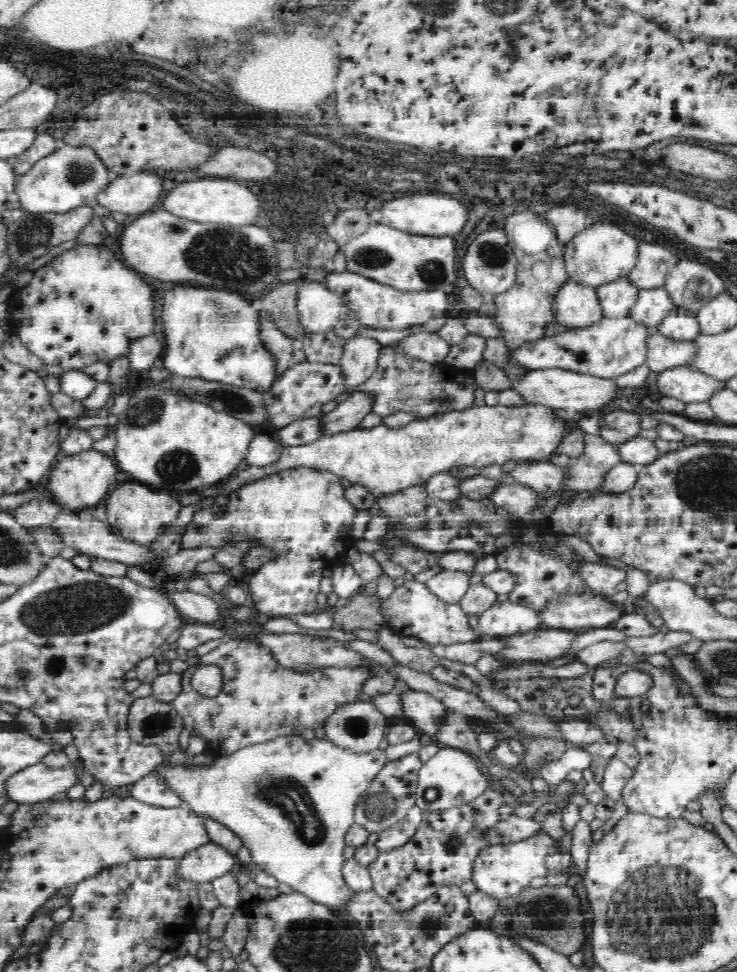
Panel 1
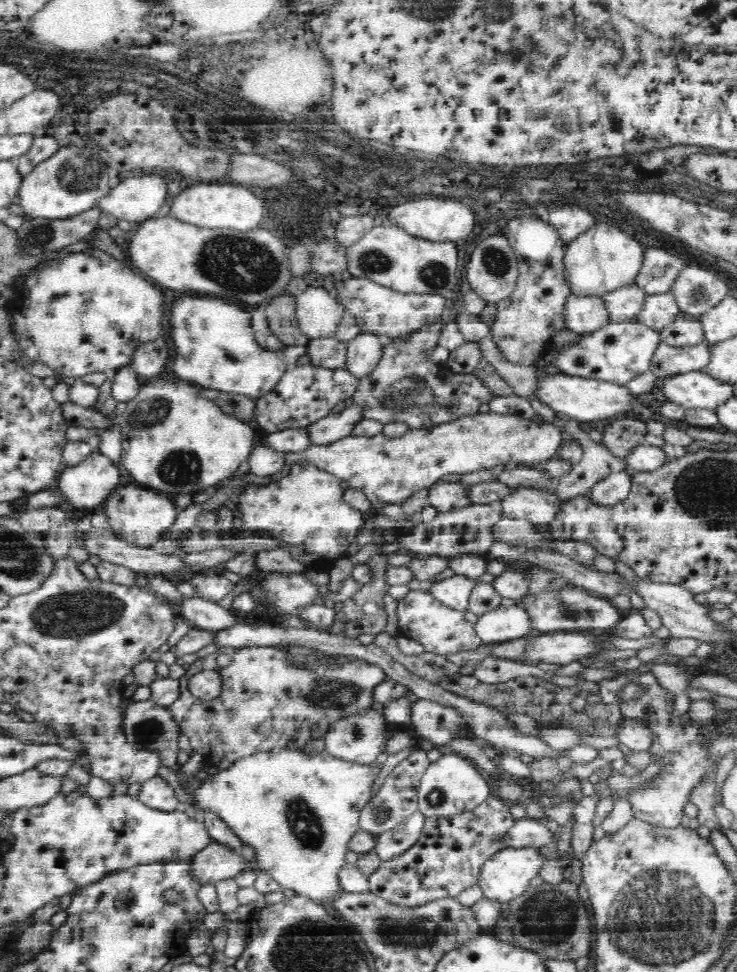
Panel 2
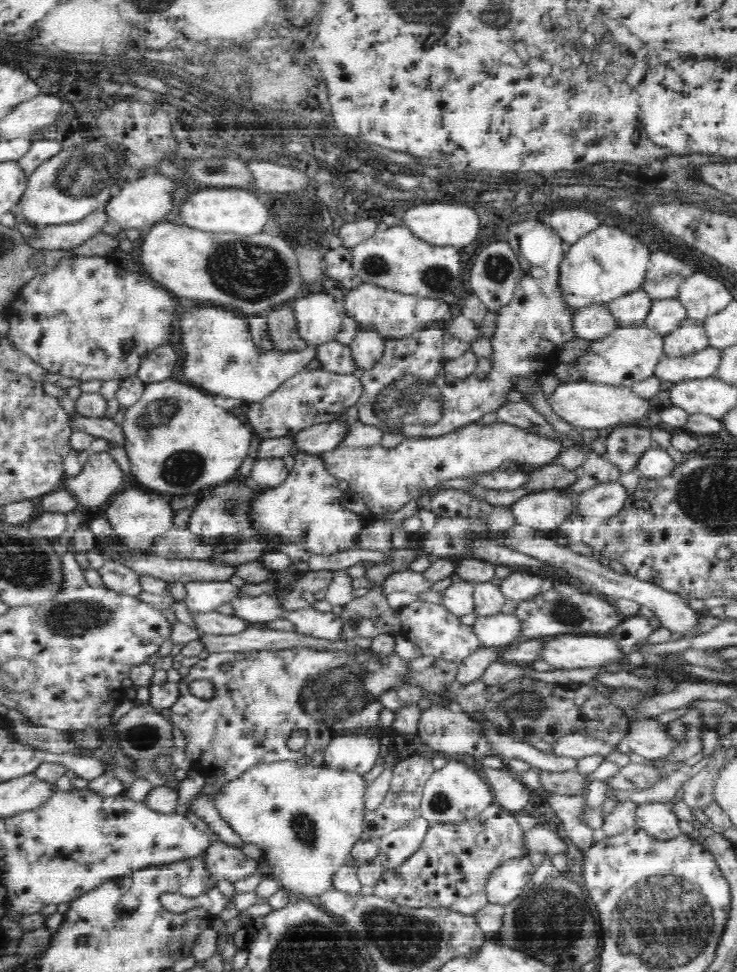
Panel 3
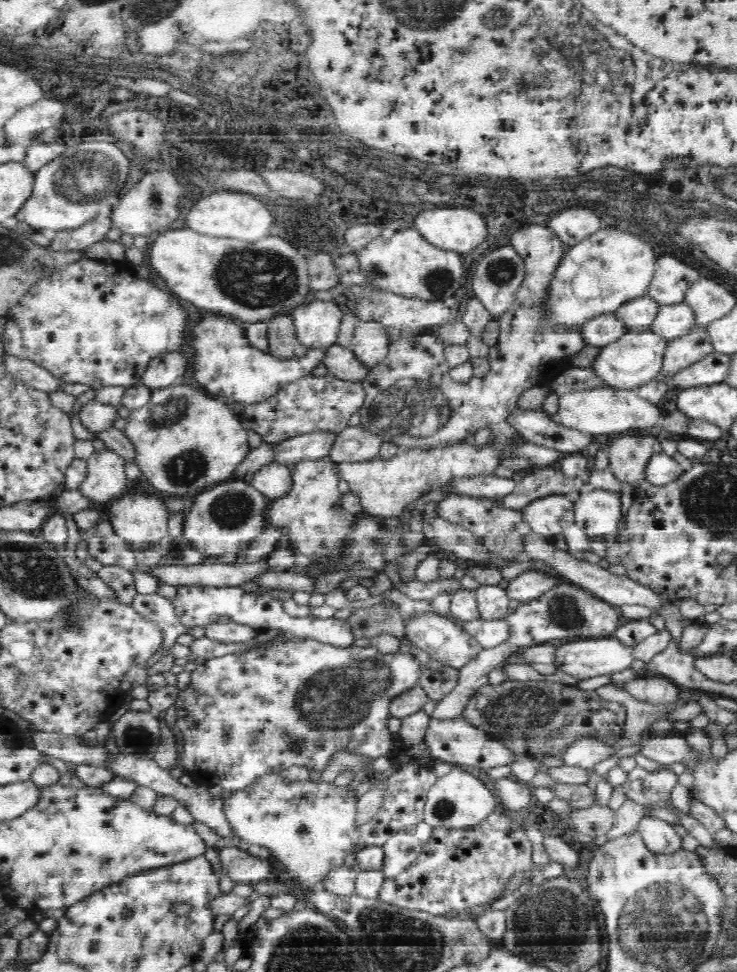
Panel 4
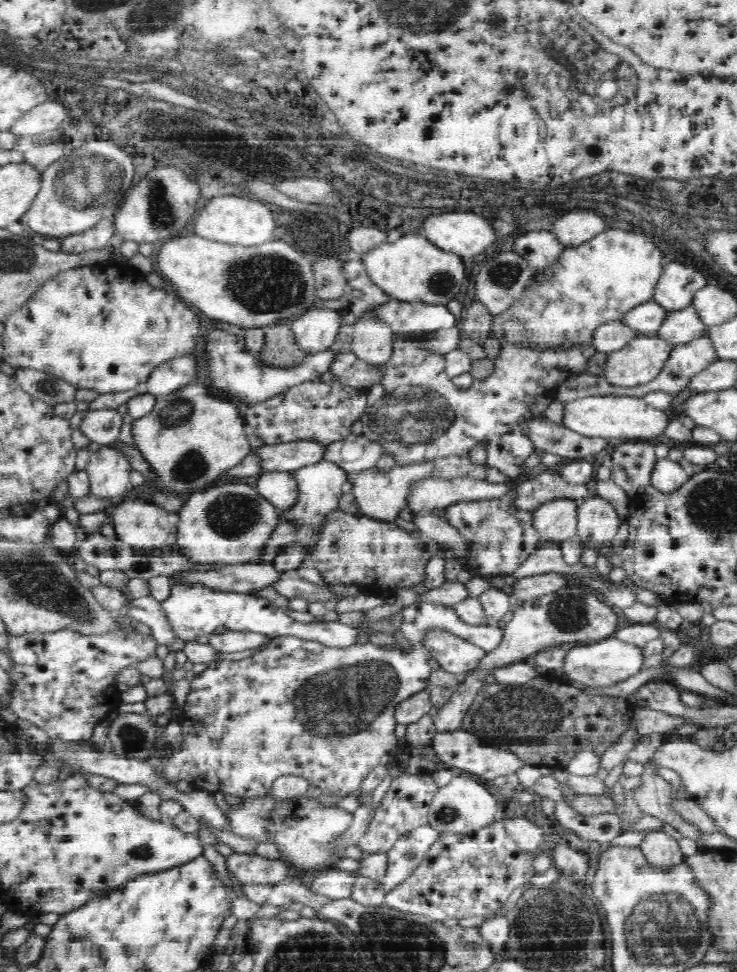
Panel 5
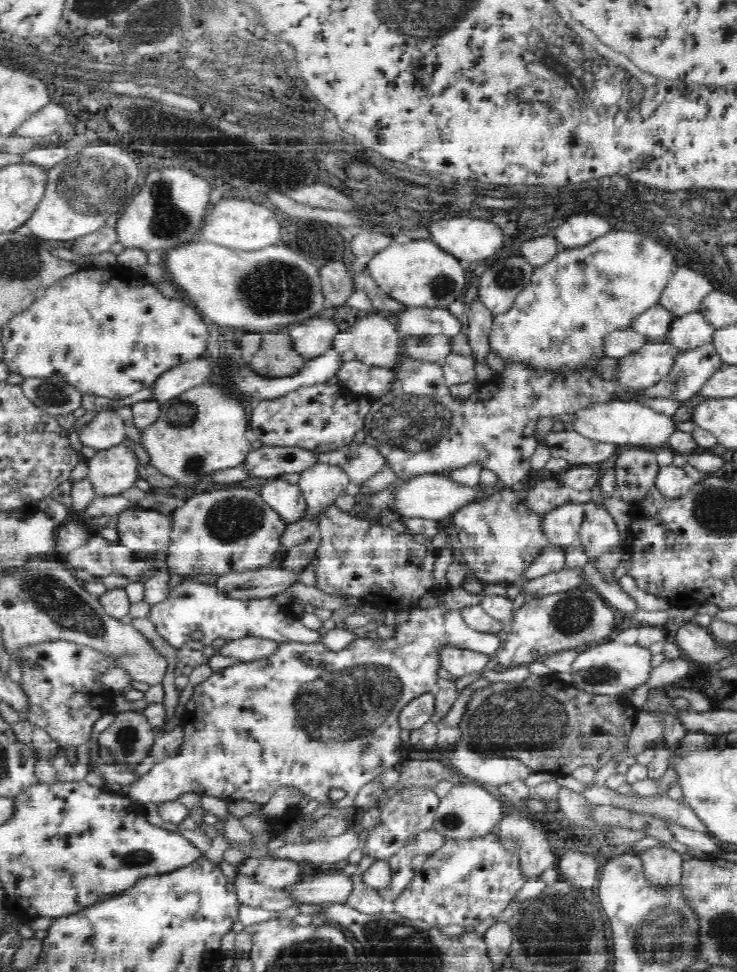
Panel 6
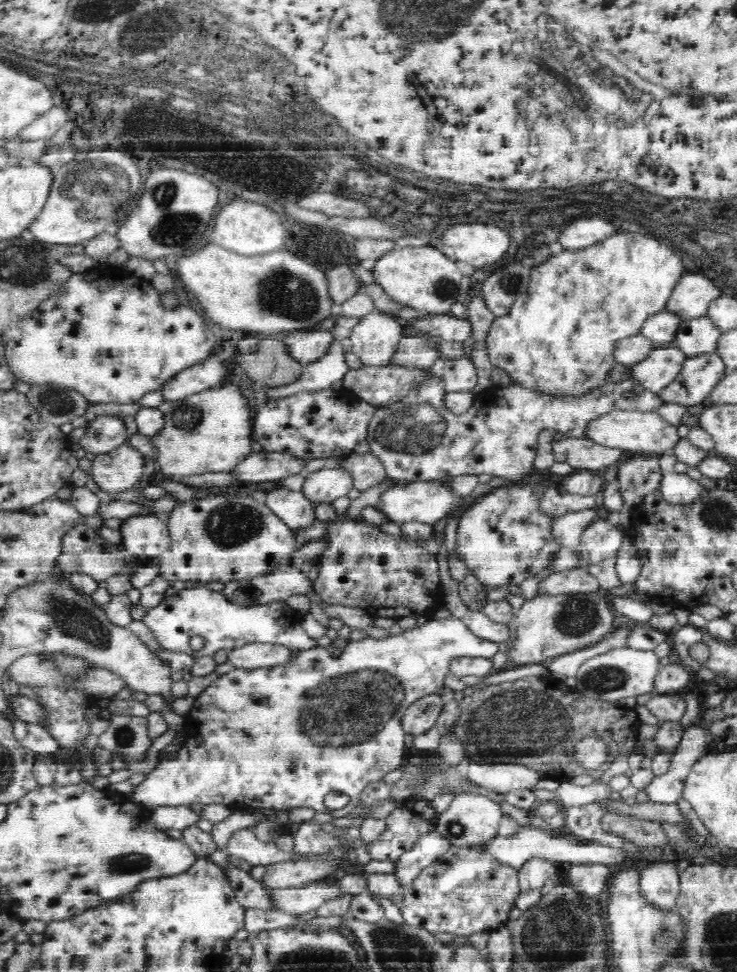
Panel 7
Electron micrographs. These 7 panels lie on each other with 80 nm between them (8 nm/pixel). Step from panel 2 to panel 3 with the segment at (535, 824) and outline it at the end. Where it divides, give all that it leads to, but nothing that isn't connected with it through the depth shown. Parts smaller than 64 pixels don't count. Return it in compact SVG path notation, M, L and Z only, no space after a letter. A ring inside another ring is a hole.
M545 819L526 835L529 849L535 853L545 854L547 860L556 855L570 856L564 835L553 829Z

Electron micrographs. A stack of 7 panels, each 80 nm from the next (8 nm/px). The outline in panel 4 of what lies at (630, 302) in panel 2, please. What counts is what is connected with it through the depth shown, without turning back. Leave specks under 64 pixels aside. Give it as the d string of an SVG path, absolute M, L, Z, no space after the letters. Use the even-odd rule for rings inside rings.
M649 295L635 302L628 303L627 306L620 307L618 318L626 323L632 330L650 331L659 315L661 306Z

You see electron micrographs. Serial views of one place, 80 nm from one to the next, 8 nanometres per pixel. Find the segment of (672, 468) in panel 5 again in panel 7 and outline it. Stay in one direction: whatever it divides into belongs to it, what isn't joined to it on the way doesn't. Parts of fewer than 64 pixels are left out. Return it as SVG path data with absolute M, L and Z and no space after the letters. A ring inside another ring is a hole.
M670 473L663 476L659 491L667 503L672 506L690 506L705 495L706 488L702 482L694 480L686 473Z

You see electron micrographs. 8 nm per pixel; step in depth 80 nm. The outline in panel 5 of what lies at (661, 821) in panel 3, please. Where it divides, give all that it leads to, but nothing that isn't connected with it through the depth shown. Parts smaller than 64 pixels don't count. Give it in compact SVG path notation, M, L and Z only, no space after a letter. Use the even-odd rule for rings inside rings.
M658 830L646 833L640 847L648 867L666 875L679 867L686 858L678 843Z

